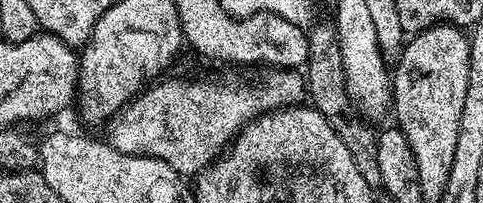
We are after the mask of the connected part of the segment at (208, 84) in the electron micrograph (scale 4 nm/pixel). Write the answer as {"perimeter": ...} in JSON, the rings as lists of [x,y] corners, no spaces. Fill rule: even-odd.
{"perimeter":[[[269,69],[266,71],[268,71],[266,75],[250,87],[240,87],[237,83],[220,83],[217,79],[185,79],[182,83],[158,82],[142,91],[104,128],[106,129],[105,135],[103,134],[104,142],[119,153],[146,155],[155,157],[159,161],[167,161],[167,165],[171,165],[171,169],[175,169],[182,177],[196,176],[206,170],[217,156],[222,154],[226,144],[246,123],[269,111],[280,111],[300,104],[306,98],[307,83],[300,70]]]}

